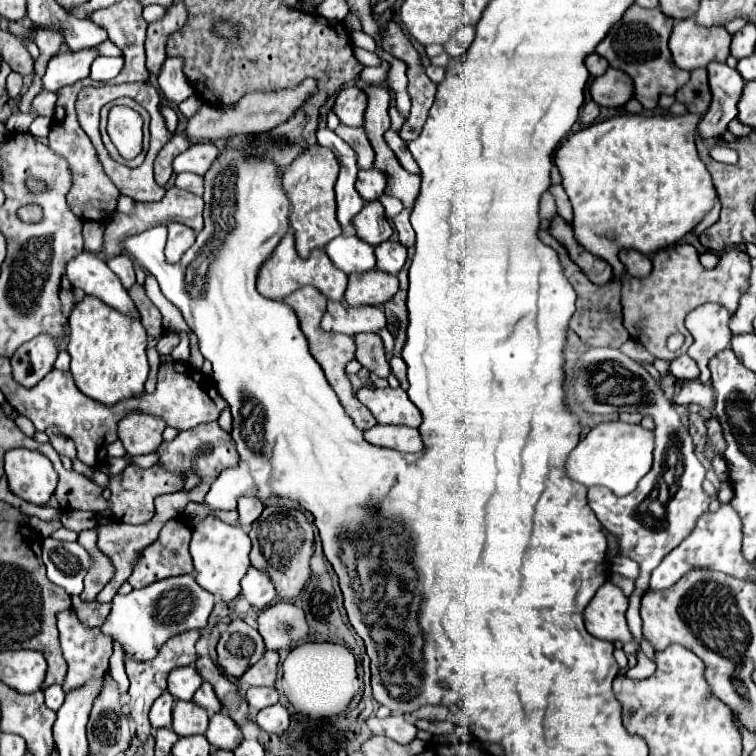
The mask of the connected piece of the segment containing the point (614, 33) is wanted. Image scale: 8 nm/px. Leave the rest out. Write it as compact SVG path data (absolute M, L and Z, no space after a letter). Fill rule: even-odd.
M632 5L624 13L624 17L610 29L606 39L596 47L596 53L600 53L610 63L610 67L630 75L630 79L634 81L634 97L646 109L654 109L662 93L674 95L676 89L690 79L688 71L678 69L672 63L672 55L668 51L668 37L672 33L672 25L674 21L668 19L658 7L642 9L638 5Z

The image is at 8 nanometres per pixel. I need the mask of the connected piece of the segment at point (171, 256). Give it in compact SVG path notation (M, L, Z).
M168 223L168 243L166 243L166 261L178 263L178 259L192 247L196 233L190 227L180 223Z

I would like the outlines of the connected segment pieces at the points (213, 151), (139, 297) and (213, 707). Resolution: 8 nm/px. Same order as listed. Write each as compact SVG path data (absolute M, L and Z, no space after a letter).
M196 143L190 145L188 151L184 151L180 157L174 159L174 173L196 173L196 175L204 175L212 163L218 159L220 151L216 145L212 143Z
M136 283L128 293L130 293L130 299L134 301L140 317L142 317L142 323L144 323L148 335L154 339L160 339L162 335L166 335L166 329L162 325L162 315L158 311L158 307L148 299L144 285Z
M202 683L200 689L194 693L194 703L198 703L200 707L204 707L210 715L218 713L222 707L220 707L220 701L216 699L216 693L212 691L212 685L210 683Z

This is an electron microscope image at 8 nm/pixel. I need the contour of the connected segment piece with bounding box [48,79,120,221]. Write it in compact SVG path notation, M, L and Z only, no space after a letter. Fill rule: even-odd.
M82 79L82 81L76 81L74 85L62 87L58 91L58 103L56 103L54 119L52 119L52 129L50 129L50 135L48 135L50 149L60 153L62 157L66 157L66 161L70 163L70 169L74 173L74 185L68 193L68 205L78 217L82 217L86 221L108 219L116 211L116 203L118 203L118 197L120 197L118 187L108 179L108 175L104 175L104 167L96 157L96 149L94 149L92 141L88 139L88 135L78 125L78 117L76 117L76 109L74 109L74 103L76 103L82 87L86 87L86 85L99 87L104 84L103 82L94 84L90 79Z

